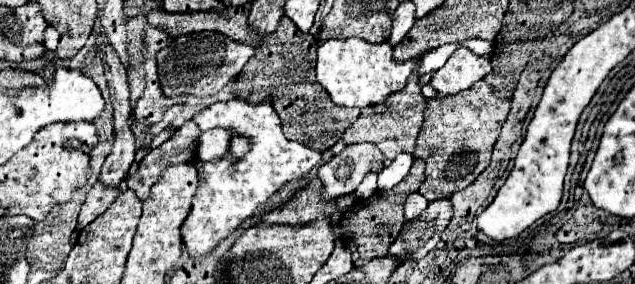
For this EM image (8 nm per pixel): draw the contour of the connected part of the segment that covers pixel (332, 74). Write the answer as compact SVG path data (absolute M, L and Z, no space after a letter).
M356 37L346 40L329 39L317 49L315 77L317 77L317 83L329 93L329 97L337 105L345 105L345 107L377 105L377 103L383 103L391 93L401 91L416 67L419 69L419 77L423 77L425 73L433 73L453 55L455 49L457 45L451 43L451 45L443 45L429 51L421 59L395 63L392 56L393 48L388 42L369 43Z

